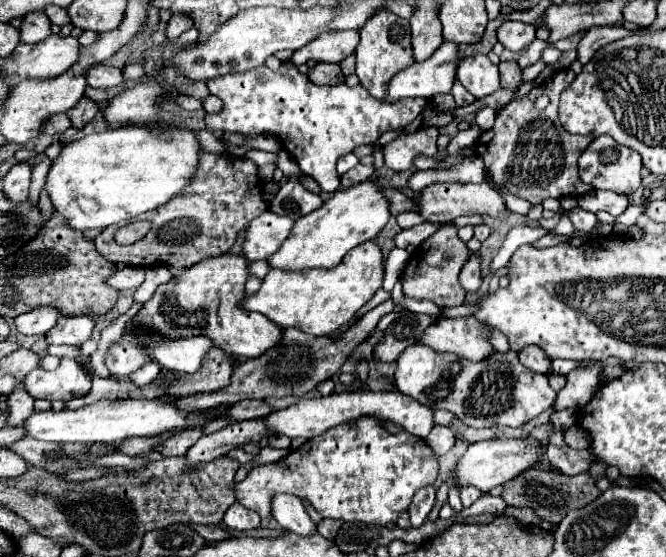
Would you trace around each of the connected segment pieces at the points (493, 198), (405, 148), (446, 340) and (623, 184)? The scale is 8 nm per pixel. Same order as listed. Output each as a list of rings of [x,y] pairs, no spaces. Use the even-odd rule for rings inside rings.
[[[436,183],[422,189],[414,201],[420,207],[420,215],[432,223],[450,223],[456,217],[466,215],[480,215],[490,219],[506,219],[510,215],[504,199],[488,183]]]
[[[422,127],[412,133],[400,133],[396,139],[386,143],[382,147],[384,153],[384,165],[394,169],[396,173],[406,171],[412,167],[412,161],[416,155],[434,155],[436,149],[436,137],[438,127]]]
[[[474,317],[440,319],[426,327],[422,343],[438,353],[452,351],[470,361],[482,361],[492,353],[492,345],[486,337],[488,331],[484,329],[484,323]]]
[[[610,135],[596,137],[578,159],[578,173],[584,183],[592,185],[594,189],[606,189],[620,195],[632,195],[640,187],[640,171],[642,171],[640,155],[624,145],[618,145]]]

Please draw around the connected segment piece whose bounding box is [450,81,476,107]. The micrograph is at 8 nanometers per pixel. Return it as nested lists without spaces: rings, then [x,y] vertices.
[[[454,81],[454,85],[452,85],[452,97],[454,97],[454,101],[456,101],[456,105],[458,107],[464,107],[464,105],[472,105],[474,101],[476,101],[476,97],[472,95],[472,93],[468,93],[458,81]]]

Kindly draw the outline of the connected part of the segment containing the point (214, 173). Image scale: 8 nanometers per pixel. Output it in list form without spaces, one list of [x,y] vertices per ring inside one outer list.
[[[202,153],[200,165],[194,173],[194,181],[178,195],[172,197],[166,205],[144,213],[142,219],[150,221],[150,231],[132,245],[118,245],[114,233],[120,225],[106,227],[94,239],[94,245],[102,257],[112,263],[150,267],[156,263],[184,269],[206,257],[222,255],[230,251],[238,233],[250,225],[250,221],[262,215],[268,209],[268,203],[262,197],[262,183],[256,173],[256,165],[244,157],[232,155],[212,155]]]

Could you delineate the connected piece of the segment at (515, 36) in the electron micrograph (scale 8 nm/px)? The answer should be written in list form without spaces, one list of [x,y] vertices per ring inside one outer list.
[[[504,21],[500,27],[498,27],[498,41],[510,49],[510,51],[522,51],[526,49],[534,39],[536,39],[536,33],[534,33],[534,25],[530,23],[522,23],[522,21]]]

